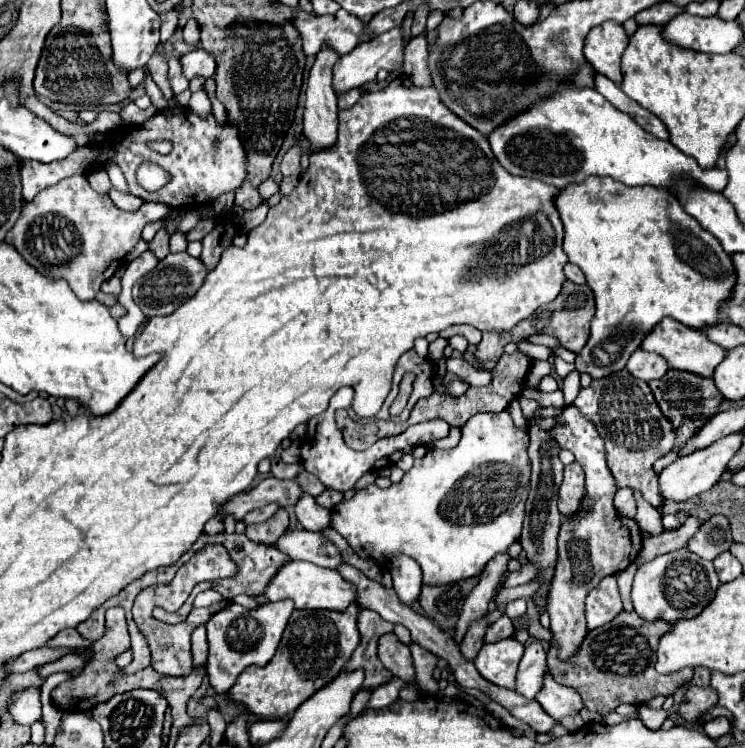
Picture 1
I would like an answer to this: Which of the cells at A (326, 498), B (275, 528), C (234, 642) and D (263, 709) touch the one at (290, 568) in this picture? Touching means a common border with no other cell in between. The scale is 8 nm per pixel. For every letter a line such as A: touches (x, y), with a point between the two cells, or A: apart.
A: apart
B: apart
C: touches (285, 598)
D: touches (326, 608)

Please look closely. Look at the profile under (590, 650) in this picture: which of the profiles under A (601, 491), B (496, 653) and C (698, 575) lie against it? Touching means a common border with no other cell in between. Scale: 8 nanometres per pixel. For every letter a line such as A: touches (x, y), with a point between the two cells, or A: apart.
A: touches (575, 650)
B: apart
C: touches (651, 620)

